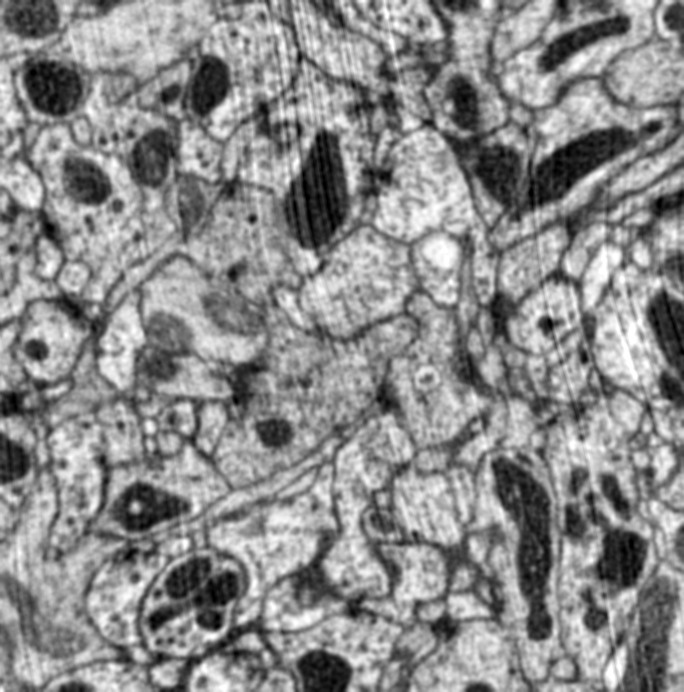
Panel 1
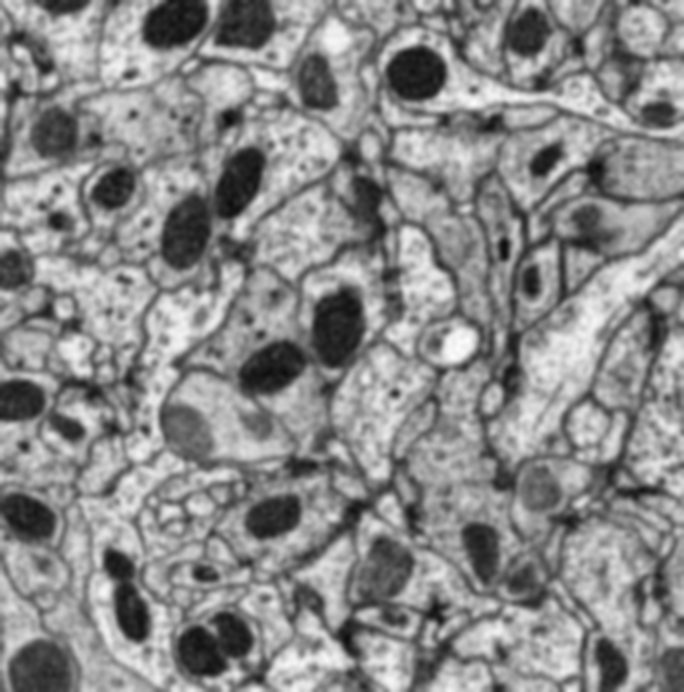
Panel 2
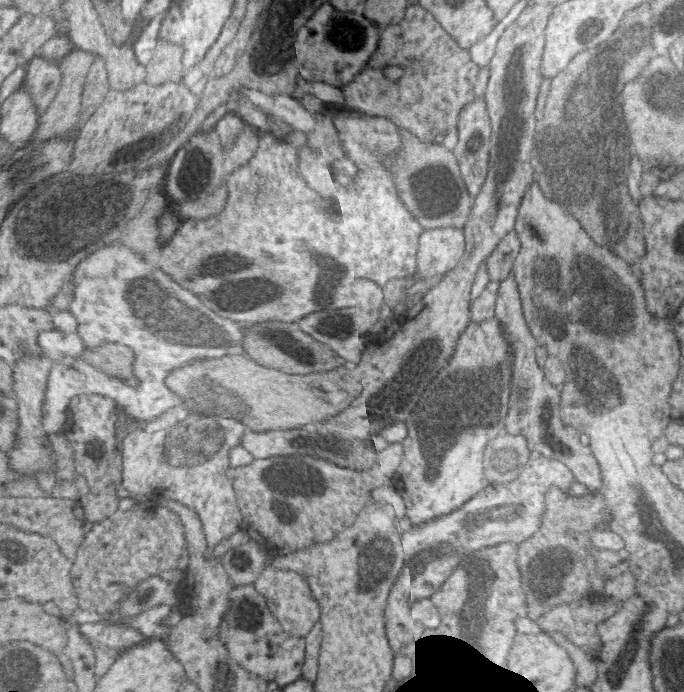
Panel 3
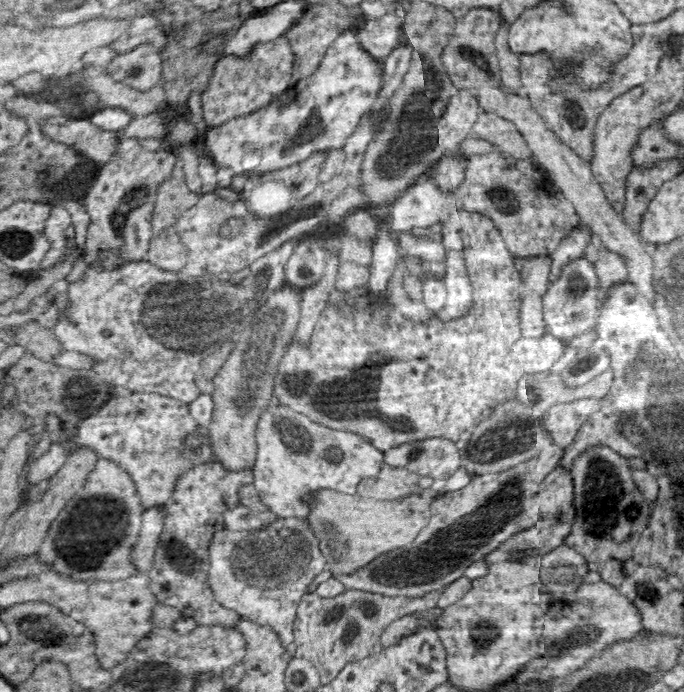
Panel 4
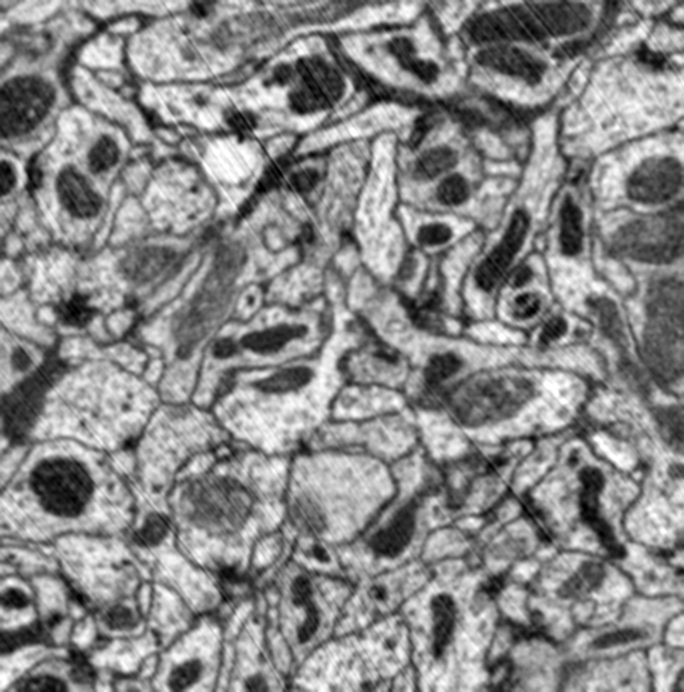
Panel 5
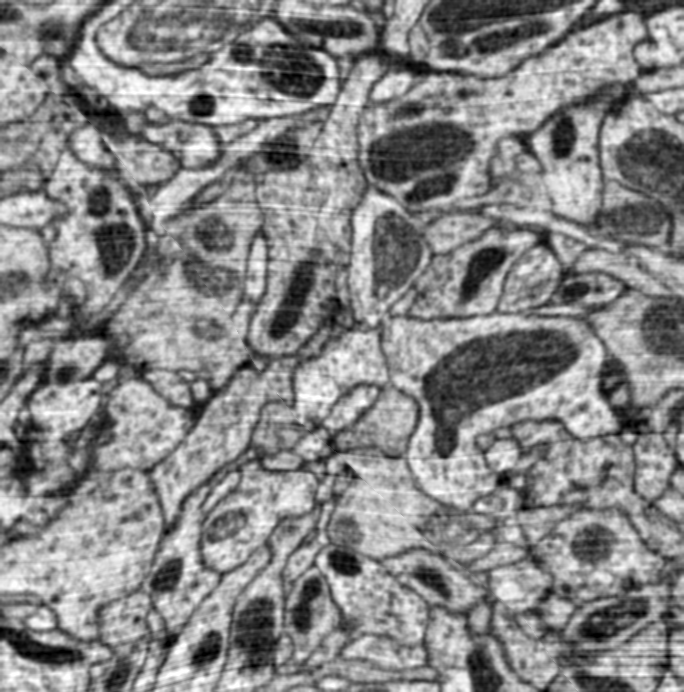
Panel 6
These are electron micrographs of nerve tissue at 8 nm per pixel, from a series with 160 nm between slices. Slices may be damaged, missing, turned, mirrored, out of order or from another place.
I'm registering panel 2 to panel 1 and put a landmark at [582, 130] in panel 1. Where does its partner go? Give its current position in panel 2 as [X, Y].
[587, 203]

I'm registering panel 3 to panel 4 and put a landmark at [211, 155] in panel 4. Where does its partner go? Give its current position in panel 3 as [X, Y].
[126, 61]

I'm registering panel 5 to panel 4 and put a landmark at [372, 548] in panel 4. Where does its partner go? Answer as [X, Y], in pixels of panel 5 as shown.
[326, 490]

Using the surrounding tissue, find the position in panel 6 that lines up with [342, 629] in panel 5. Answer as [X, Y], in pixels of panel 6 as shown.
[353, 612]

